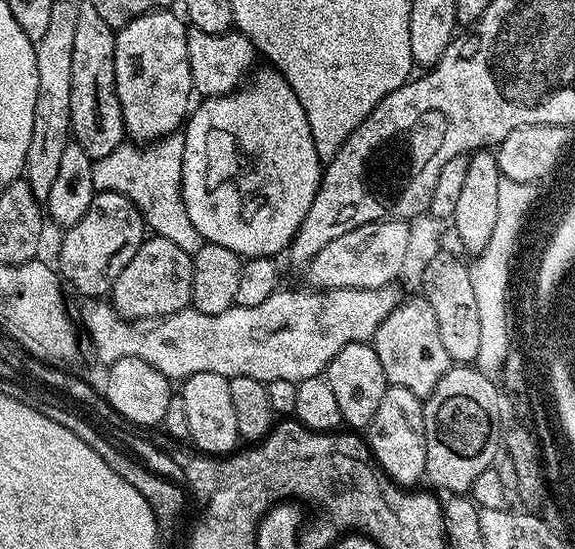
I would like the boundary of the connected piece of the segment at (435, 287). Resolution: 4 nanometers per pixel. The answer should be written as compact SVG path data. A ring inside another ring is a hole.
M440 253L431 258L422 275L420 290L423 298L435 309L435 321L439 321L439 337L447 348L450 360L457 365L469 365L479 353L479 304L475 302L469 267L453 255Z

